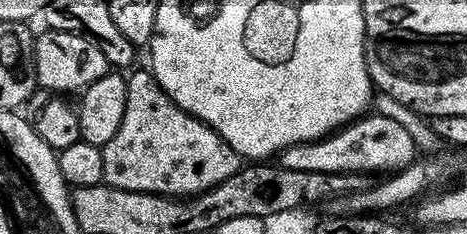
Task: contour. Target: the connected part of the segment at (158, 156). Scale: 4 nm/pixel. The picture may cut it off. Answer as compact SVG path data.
M148 68L136 69L127 77L123 123L119 123L115 136L101 146L104 184L184 199L215 188L243 168L240 155L207 123L176 105Z

